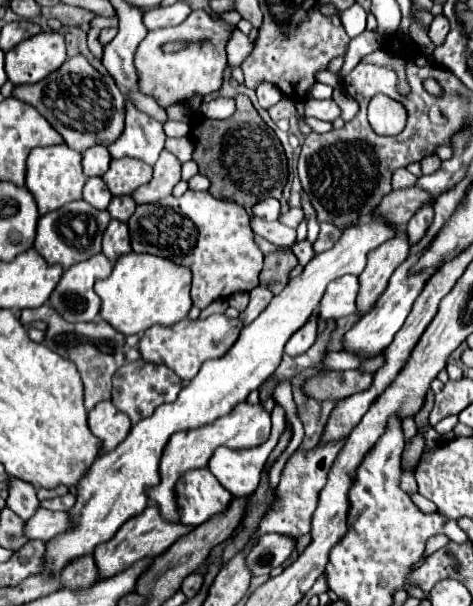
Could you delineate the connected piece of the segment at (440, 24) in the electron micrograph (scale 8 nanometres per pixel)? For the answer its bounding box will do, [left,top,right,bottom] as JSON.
[428,16,450,46]

